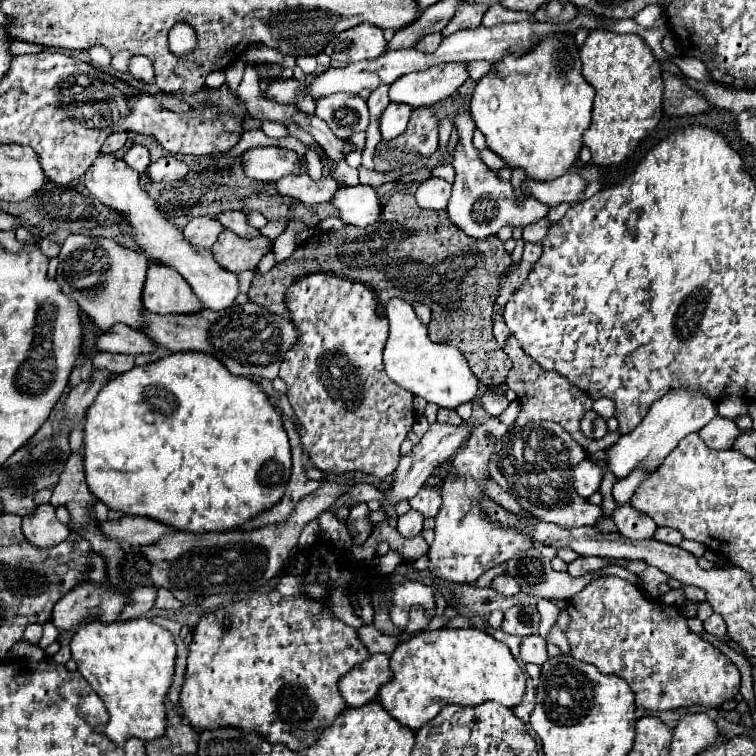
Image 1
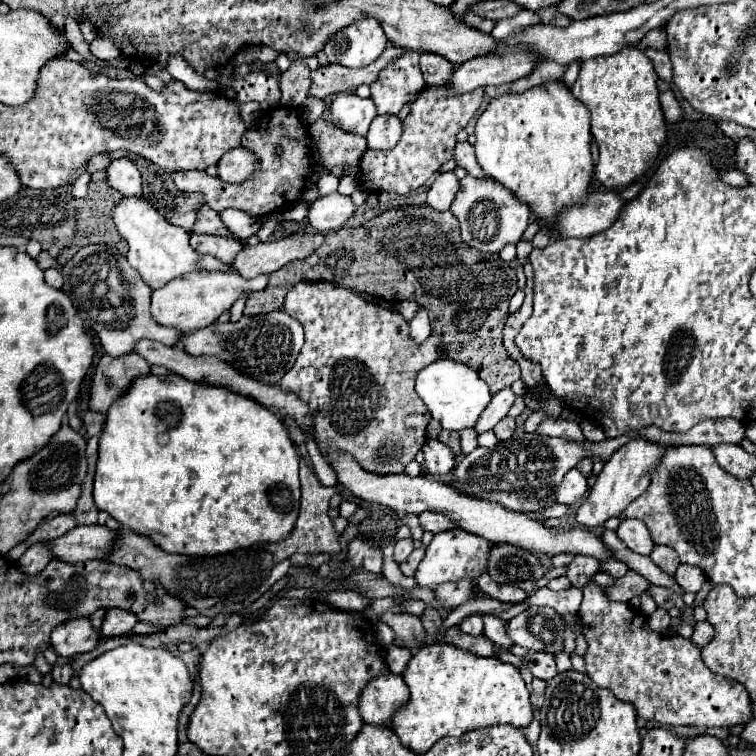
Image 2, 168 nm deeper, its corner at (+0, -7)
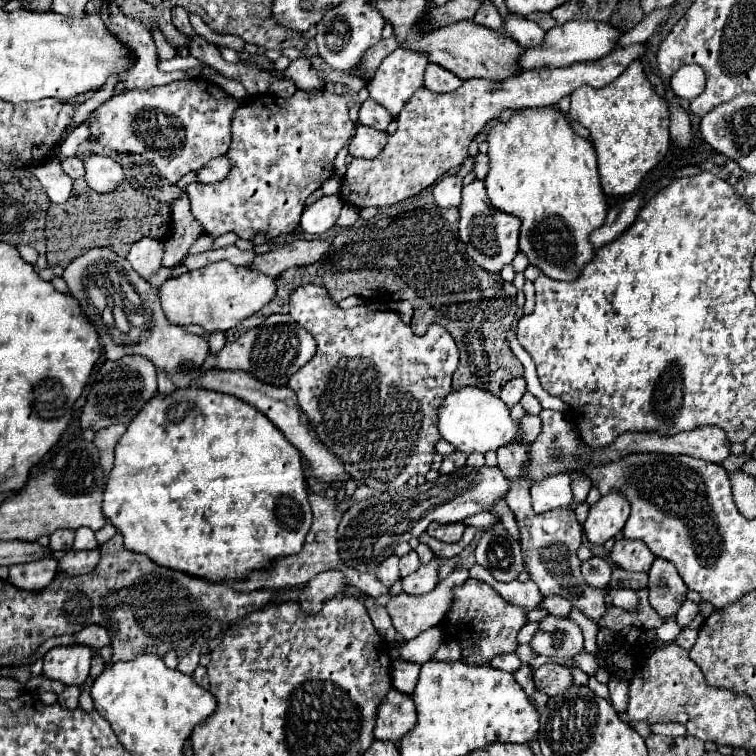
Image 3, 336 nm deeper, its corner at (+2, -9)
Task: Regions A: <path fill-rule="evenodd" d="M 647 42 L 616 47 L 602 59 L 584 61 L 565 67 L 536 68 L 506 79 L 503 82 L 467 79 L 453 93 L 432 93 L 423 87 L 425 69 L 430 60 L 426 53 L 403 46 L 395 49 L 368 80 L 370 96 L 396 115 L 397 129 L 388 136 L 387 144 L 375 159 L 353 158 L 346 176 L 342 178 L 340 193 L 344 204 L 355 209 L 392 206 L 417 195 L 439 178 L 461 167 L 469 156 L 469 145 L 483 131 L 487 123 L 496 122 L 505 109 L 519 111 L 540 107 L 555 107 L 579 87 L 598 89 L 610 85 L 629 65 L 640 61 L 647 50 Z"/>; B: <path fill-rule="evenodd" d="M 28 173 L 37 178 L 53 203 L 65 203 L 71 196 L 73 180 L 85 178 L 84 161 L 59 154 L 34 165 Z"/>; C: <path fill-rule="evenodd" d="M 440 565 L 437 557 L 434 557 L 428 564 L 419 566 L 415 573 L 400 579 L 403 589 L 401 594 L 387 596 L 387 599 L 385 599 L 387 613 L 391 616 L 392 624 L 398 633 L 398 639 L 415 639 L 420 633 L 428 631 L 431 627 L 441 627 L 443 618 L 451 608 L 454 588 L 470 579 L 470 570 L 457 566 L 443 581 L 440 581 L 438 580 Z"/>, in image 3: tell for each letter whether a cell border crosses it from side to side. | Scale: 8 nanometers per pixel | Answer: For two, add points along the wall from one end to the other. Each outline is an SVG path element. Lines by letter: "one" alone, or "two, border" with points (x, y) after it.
A: two, border (422, 87), (406, 101), (396, 116)
B: two, border (58, 156), (62, 170), (73, 179)
C: two, border (438, 580), (426, 593), (414, 595), (403, 592)

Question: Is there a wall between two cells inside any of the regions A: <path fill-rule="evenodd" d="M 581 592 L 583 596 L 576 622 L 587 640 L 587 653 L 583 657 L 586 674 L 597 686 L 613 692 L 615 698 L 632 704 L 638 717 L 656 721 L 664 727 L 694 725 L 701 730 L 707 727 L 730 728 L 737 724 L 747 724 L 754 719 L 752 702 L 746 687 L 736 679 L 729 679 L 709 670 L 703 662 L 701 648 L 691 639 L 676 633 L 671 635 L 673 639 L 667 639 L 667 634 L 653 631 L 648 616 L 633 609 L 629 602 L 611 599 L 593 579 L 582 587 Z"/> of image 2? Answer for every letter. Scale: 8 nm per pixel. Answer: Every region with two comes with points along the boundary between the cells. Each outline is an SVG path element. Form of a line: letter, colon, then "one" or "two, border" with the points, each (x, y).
A: one

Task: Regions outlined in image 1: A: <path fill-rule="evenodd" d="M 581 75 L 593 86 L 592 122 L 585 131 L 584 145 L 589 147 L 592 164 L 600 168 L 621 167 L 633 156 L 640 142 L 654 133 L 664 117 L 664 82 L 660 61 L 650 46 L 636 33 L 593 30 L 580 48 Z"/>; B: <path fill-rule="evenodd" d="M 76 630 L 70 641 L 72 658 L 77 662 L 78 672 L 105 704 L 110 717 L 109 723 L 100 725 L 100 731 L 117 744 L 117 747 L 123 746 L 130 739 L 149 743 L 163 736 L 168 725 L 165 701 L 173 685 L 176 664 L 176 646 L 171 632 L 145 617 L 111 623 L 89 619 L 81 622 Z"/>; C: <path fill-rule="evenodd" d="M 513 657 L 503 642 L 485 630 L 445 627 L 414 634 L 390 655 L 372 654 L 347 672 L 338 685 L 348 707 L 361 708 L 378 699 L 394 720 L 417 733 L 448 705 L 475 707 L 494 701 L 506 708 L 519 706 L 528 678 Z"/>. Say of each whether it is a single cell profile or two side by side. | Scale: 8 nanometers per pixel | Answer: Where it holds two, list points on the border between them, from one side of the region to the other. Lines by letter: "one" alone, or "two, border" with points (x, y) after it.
A: one
B: one
C: two, border (390, 655), (389, 666), (393, 675), (378, 690), (378, 698)

